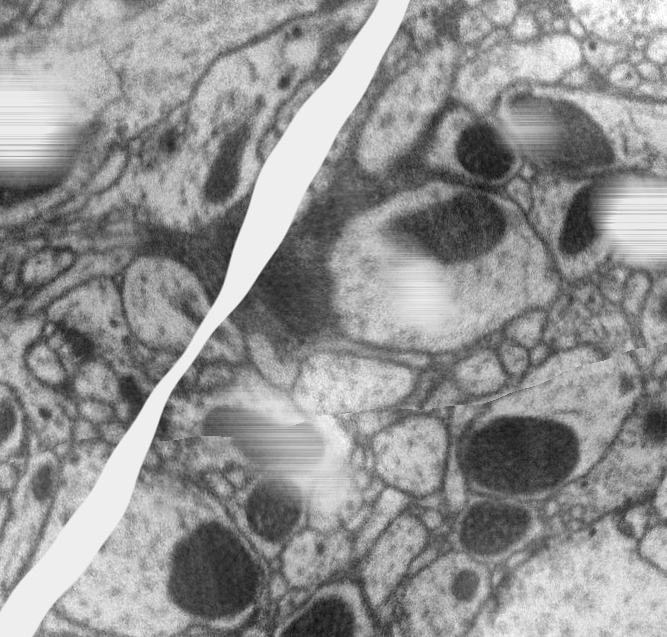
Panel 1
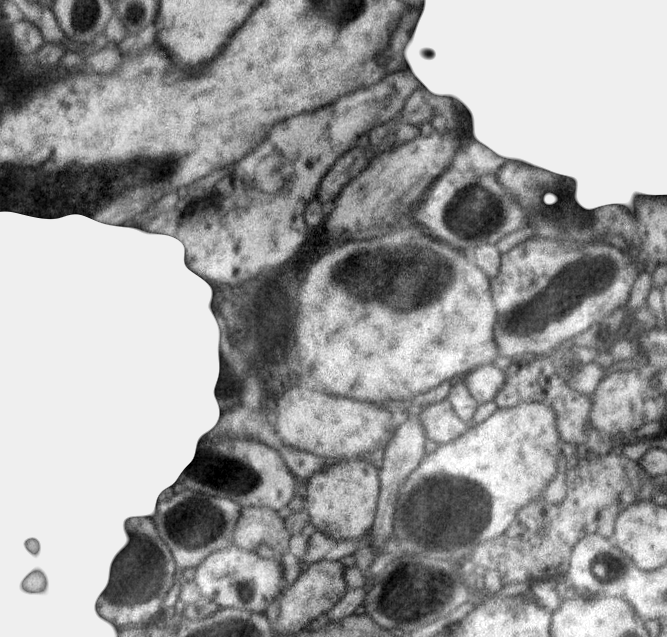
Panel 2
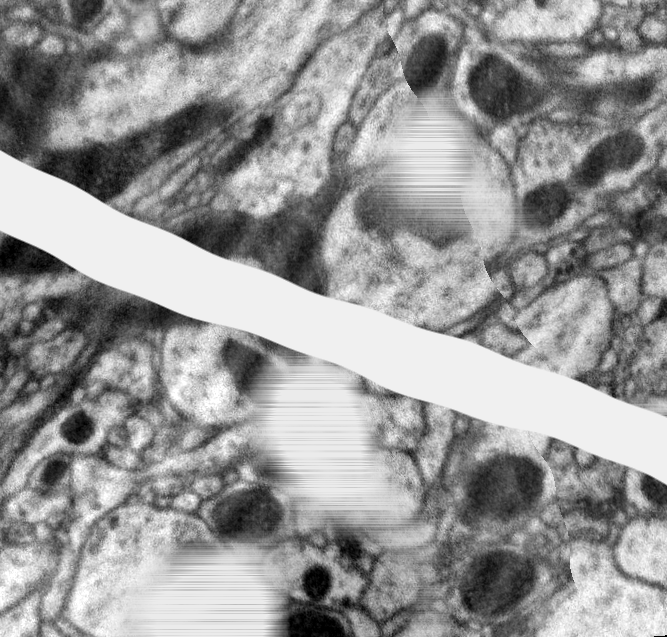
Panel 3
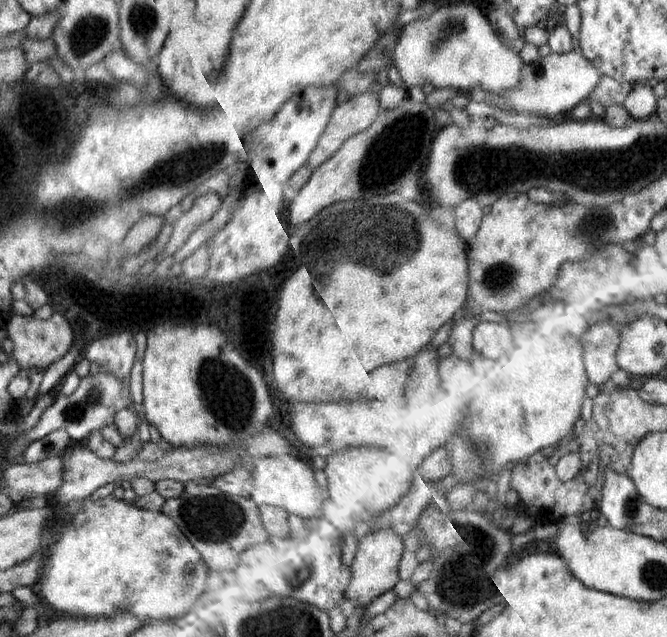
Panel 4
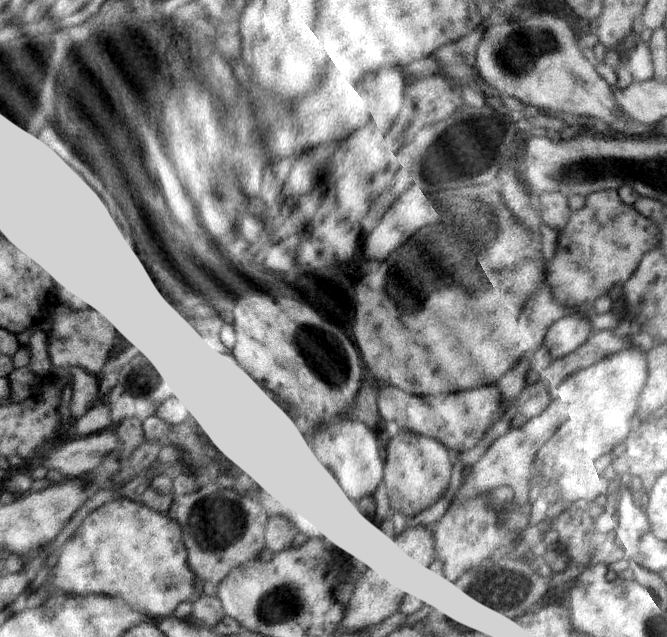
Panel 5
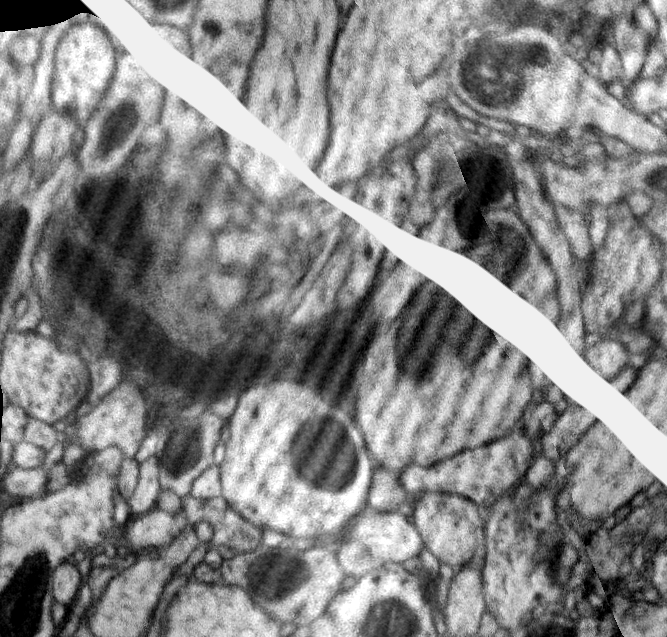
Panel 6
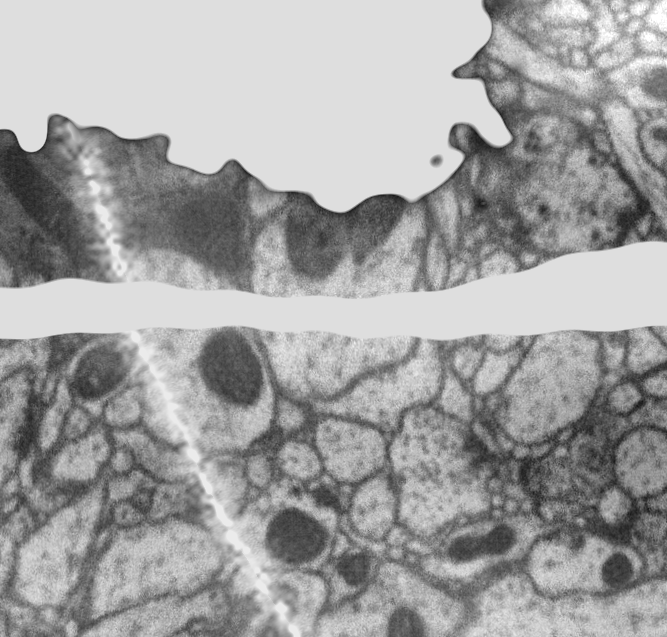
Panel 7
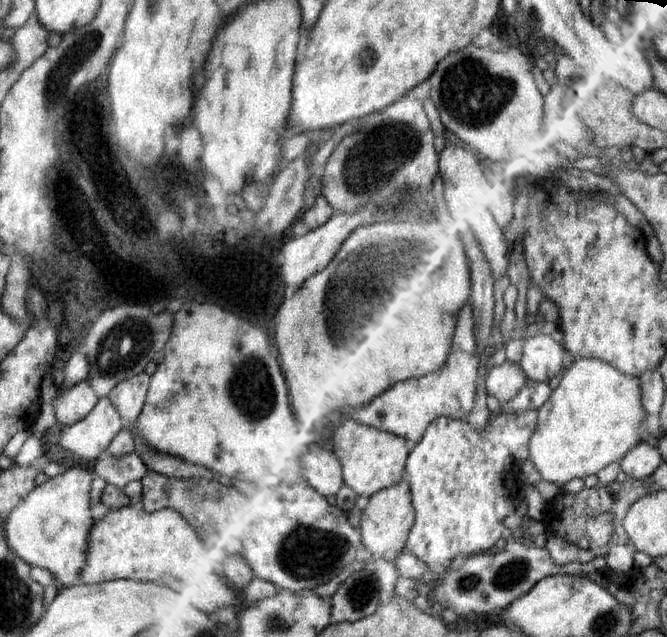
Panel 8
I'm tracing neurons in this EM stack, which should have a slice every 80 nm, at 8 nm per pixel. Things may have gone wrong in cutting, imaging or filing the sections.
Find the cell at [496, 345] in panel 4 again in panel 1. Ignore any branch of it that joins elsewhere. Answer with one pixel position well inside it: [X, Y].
[529, 329]

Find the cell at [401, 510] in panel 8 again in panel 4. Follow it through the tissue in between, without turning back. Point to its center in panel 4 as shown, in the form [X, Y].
[376, 568]

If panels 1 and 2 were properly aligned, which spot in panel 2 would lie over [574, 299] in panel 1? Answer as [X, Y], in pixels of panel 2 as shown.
[525, 367]

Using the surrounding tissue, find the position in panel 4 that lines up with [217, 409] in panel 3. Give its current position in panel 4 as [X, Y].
[181, 418]

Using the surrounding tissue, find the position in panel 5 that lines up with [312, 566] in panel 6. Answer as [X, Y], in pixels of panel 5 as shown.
[249, 521]

